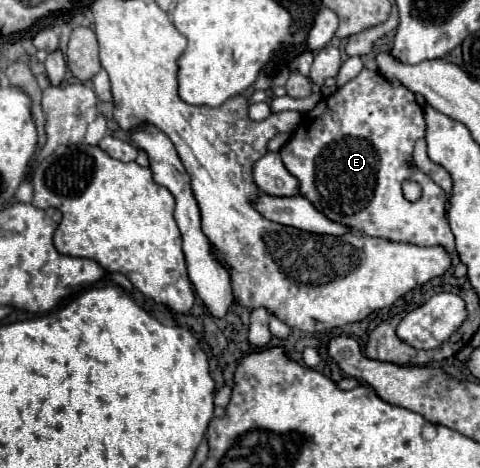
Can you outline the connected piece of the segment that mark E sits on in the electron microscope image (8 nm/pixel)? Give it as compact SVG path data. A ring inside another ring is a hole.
M363 69L355 79L339 87L333 95L321 99L313 111L305 113L303 123L293 131L291 139L283 145L281 159L287 171L299 181L299 193L317 207L327 219L359 231L367 237L381 237L389 241L413 243L419 247L443 245L449 253L455 253L453 233L445 215L445 193L443 189L419 169L401 169L411 161L411 153L417 139L425 137L423 109L415 95L405 87L391 87L377 71ZM417 181L421 185L421 197L407 201L403 195L403 183Z

